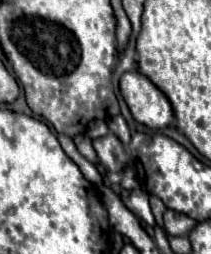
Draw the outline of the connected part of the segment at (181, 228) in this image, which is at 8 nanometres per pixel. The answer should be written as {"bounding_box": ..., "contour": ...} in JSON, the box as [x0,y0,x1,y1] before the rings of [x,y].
{"bounding_box":[163,209,195,235],"contour":[[[167,209],[163,213],[163,225],[165,225],[165,229],[167,229],[169,235],[189,235],[189,231],[195,225],[195,221],[191,217],[183,215],[183,213]]]}

